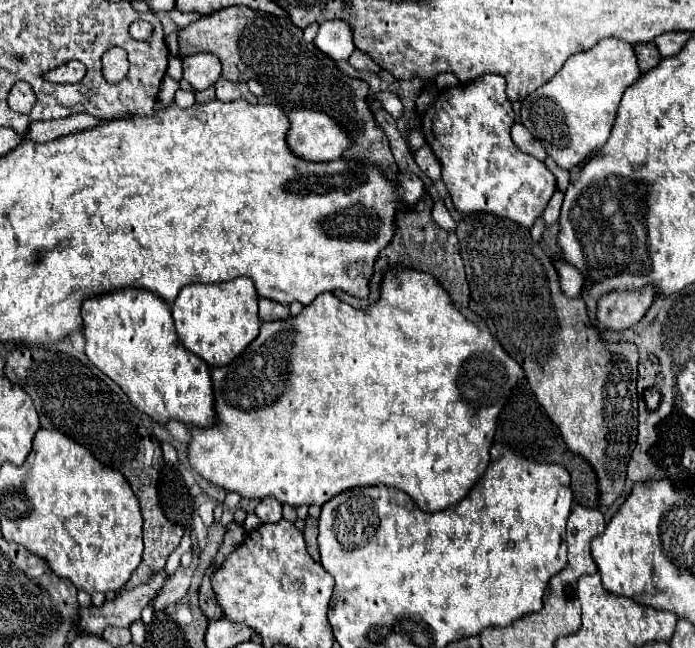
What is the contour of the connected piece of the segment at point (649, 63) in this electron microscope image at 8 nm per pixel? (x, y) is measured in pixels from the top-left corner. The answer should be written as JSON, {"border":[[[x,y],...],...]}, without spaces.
{"border":[[[654,42],[636,44],[636,46],[634,46],[634,50],[636,50],[638,64],[640,64],[640,70],[642,70],[642,72],[648,72],[648,70],[652,70],[652,68],[654,68],[654,66],[660,62],[660,58],[662,58]]]}

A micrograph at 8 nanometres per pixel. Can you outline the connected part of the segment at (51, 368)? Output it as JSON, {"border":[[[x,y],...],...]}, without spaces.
{"border":[[[68,338],[54,344],[20,344],[6,354],[4,374],[22,386],[34,400],[36,412],[40,416],[40,426],[48,430],[58,430],[78,444],[86,446],[98,460],[110,464],[114,470],[124,474],[136,498],[140,500],[144,516],[144,554],[142,562],[132,574],[126,588],[136,588],[150,574],[158,572],[172,550],[180,544],[184,528],[172,524],[160,510],[156,482],[162,466],[162,456],[156,454],[154,434],[144,422],[142,412],[138,412],[122,388],[102,374],[84,352],[76,352]]]}

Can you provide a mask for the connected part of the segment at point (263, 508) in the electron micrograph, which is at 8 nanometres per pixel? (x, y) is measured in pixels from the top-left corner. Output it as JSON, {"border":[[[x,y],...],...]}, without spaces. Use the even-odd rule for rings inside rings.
{"border":[[[266,496],[256,506],[256,514],[262,522],[278,522],[282,518],[282,504],[274,496]]]}

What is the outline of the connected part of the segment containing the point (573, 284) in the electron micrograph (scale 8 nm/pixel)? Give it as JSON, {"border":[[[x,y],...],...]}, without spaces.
{"border":[[[554,260],[554,266],[560,274],[560,284],[562,284],[562,290],[566,292],[566,296],[570,298],[579,296],[582,291],[582,284],[584,284],[582,272],[564,260]]]}

